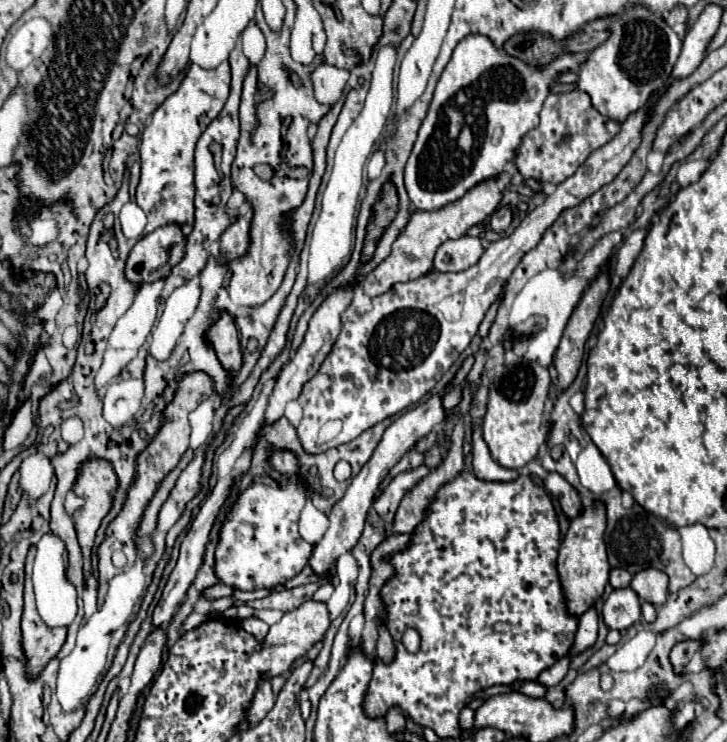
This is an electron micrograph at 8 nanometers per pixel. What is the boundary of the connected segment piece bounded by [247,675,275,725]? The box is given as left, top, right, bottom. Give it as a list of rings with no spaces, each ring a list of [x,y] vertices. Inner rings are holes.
[[[263,675],[261,681],[259,681],[259,687],[253,695],[253,701],[251,701],[251,709],[249,709],[249,715],[247,715],[249,723],[251,725],[259,723],[273,709],[273,705],[275,705],[275,695],[271,691],[271,679]]]

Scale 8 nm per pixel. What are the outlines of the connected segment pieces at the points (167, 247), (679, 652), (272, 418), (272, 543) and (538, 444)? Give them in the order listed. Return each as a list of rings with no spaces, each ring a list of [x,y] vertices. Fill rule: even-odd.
[[[163,225],[131,249],[125,275],[133,283],[149,283],[169,275],[185,257],[185,235],[179,225]]]
[[[685,639],[685,641],[679,641],[679,645],[675,645],[669,653],[669,661],[675,669],[675,673],[683,675],[687,671],[687,663],[691,659],[693,653],[701,651],[703,649],[703,639]]]
[[[343,289],[343,291],[335,291],[333,295],[329,295],[323,305],[315,311],[315,315],[311,317],[309,321],[309,329],[305,333],[305,341],[303,345],[299,347],[299,351],[291,357],[291,361],[285,365],[285,369],[281,371],[281,375],[277,377],[277,383],[275,383],[275,393],[271,395],[271,401],[267,405],[267,413],[263,415],[263,425],[261,427],[267,427],[267,425],[273,425],[275,421],[279,421],[283,417],[283,411],[285,411],[285,405],[293,399],[299,397],[299,389],[303,389],[303,385],[315,377],[315,373],[319,371],[319,365],[323,363],[323,357],[327,357],[327,353],[331,351],[331,345],[335,345],[335,337],[339,337],[339,329],[341,329],[341,321],[339,321],[339,313],[349,305],[351,301],[351,289]]]
[[[289,451],[275,453],[271,457],[271,465],[277,473],[289,475],[287,483],[277,487],[257,483],[249,487],[233,505],[221,529],[221,539],[215,551],[215,569],[217,577],[225,585],[231,585],[235,589],[269,589],[293,579],[307,565],[313,549],[297,533],[299,513],[309,497],[305,483],[301,489],[299,479],[295,475],[297,459]]]
[[[519,359],[513,367],[507,367],[503,377],[493,383],[487,397],[487,411],[483,417],[483,439],[495,463],[507,469],[521,469],[527,461],[535,459],[547,443],[549,425],[541,427],[545,403],[551,393],[549,371],[537,361]]]

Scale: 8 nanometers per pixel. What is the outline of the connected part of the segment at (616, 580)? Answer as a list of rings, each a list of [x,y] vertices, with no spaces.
[[[613,569],[609,575],[609,583],[613,589],[625,589],[631,585],[631,575],[625,569]]]

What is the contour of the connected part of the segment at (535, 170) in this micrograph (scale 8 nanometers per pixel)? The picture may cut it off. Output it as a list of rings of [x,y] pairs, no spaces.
[[[575,89],[571,93],[551,93],[545,99],[541,111],[541,123],[529,131],[517,149],[515,165],[525,179],[545,179],[553,183],[563,183],[587,157],[607,145],[611,137],[619,133],[619,123],[603,117],[593,105],[587,93]]]

